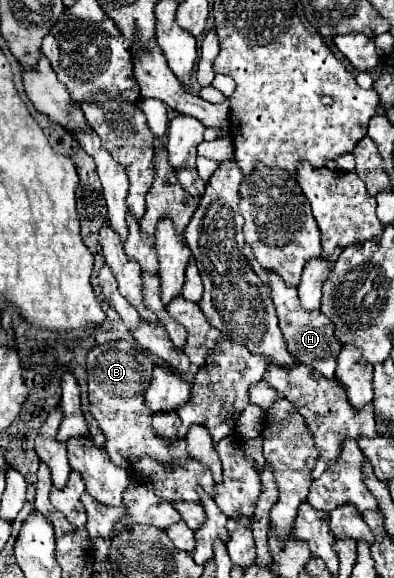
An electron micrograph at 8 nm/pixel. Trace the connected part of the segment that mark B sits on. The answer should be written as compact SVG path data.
M109 341L95 345L87 353L87 373L89 373L89 403L91 415L97 419L99 429L103 431L107 443L105 449L113 463L131 467L141 455L151 455L161 463L179 463L187 461L187 451L181 441L167 443L151 427L151 409L145 405L145 391L151 381L153 361L145 351L127 341Z

